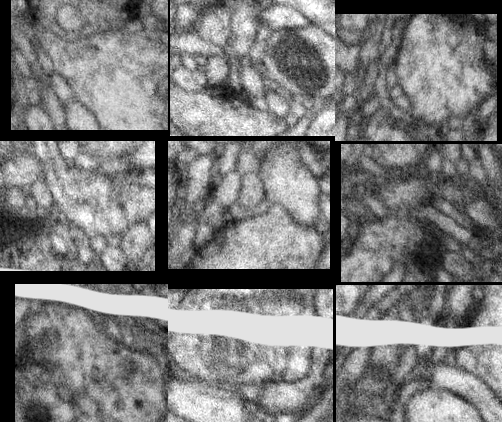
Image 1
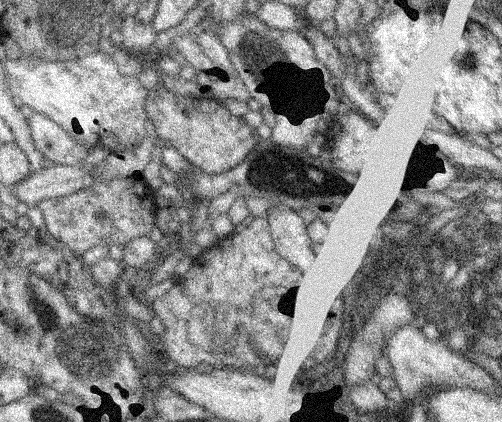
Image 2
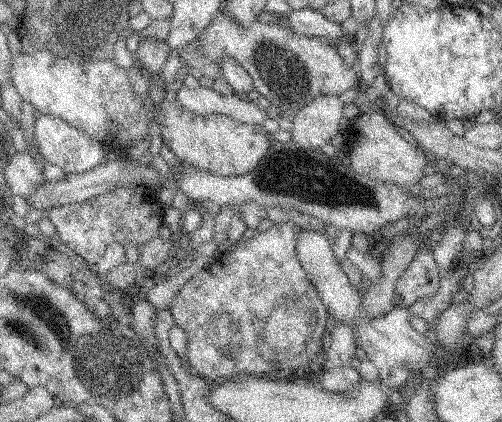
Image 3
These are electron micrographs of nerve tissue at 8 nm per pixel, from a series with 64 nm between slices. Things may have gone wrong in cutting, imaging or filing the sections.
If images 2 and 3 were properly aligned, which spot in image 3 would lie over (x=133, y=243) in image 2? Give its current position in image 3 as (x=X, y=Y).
(x=144, y=246)

